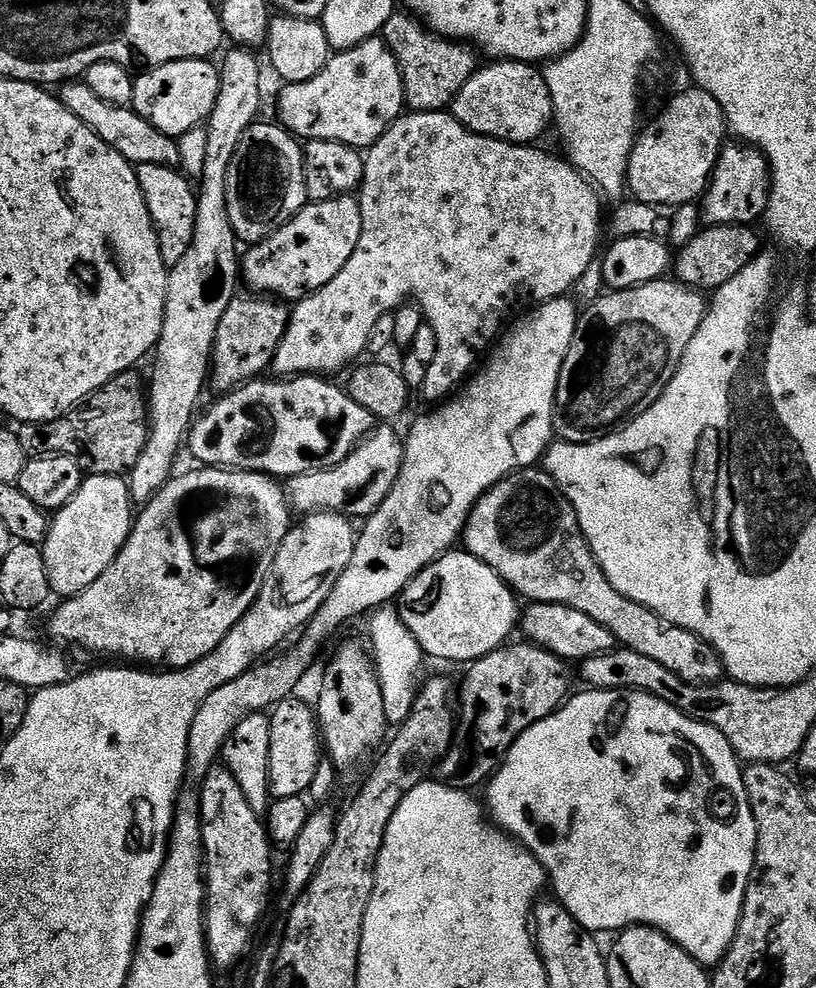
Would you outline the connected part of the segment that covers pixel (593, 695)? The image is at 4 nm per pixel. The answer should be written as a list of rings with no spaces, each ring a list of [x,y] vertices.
[[[630,688],[583,691],[577,691],[560,705],[558,711],[530,726],[530,730],[516,739],[504,757],[504,763],[487,781],[487,815],[501,832],[508,833],[532,852],[538,862],[542,862],[548,872],[548,884],[556,891],[553,892],[555,899],[586,931],[616,934],[625,928],[637,926],[656,928],[675,944],[682,946],[682,950],[686,950],[686,954],[690,954],[698,963],[715,966],[724,959],[734,942],[740,925],[746,886],[756,865],[756,823],[746,794],[741,761],[734,754],[730,742],[726,742],[726,738],[722,738],[714,726],[682,714],[670,706],[670,702],[662,702],[662,698],[654,698],[645,692],[633,692]]]

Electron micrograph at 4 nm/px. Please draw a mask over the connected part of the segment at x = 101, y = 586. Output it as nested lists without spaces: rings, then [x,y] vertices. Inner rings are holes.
[[[196,466],[193,472],[184,472],[181,476],[180,473],[173,475],[168,484],[162,486],[162,490],[158,490],[156,497],[139,509],[126,546],[122,546],[118,558],[114,558],[106,574],[102,574],[98,582],[90,582],[90,586],[86,586],[86,590],[82,590],[76,596],[67,597],[61,603],[64,605],[53,614],[48,628],[52,631],[54,639],[61,640],[56,641],[61,645],[77,644],[78,647],[85,648],[88,652],[97,652],[100,656],[121,656],[124,659],[121,661],[124,662],[145,660],[148,663],[145,665],[163,666],[168,670],[188,668],[211,654],[220,645],[222,638],[226,638],[226,634],[230,634],[230,630],[234,630],[234,626],[238,626],[238,622],[252,609],[286,534],[294,527],[292,516],[294,517],[294,512],[289,505],[285,485],[277,477],[268,476],[264,472]]]

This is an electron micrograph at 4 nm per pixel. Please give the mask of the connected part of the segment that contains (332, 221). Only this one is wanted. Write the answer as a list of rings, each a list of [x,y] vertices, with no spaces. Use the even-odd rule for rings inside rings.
[[[341,194],[330,200],[309,202],[293,220],[243,253],[243,283],[249,284],[256,294],[271,294],[284,302],[302,300],[326,286],[350,262],[358,238],[362,238],[362,214],[355,195]]]

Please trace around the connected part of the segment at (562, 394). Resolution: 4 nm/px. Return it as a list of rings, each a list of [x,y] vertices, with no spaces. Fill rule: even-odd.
[[[665,278],[621,292],[608,290],[591,301],[579,317],[566,362],[562,362],[556,391],[556,413],[552,419],[555,439],[565,444],[592,444],[646,414],[674,378],[682,354],[686,354],[686,346],[690,346],[690,338],[694,338],[698,326],[702,326],[706,300],[700,296],[703,295],[697,289],[675,278]]]

